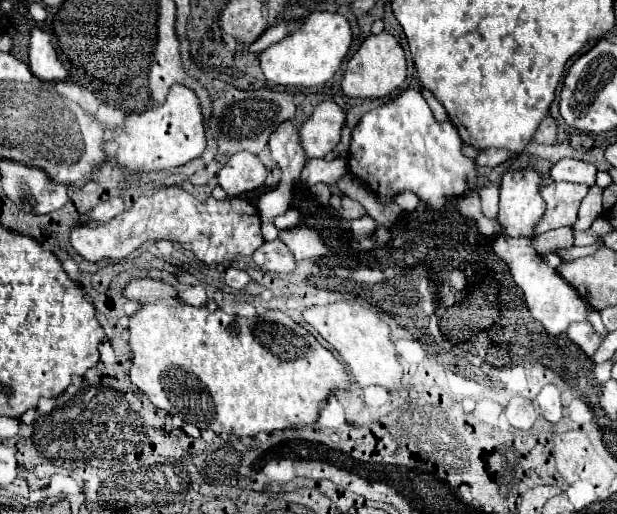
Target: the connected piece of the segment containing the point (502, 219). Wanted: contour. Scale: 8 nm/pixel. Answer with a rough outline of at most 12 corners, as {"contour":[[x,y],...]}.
{"contour":[[510,170],[500,184],[498,222],[532,238],[542,218],[540,174]]}

